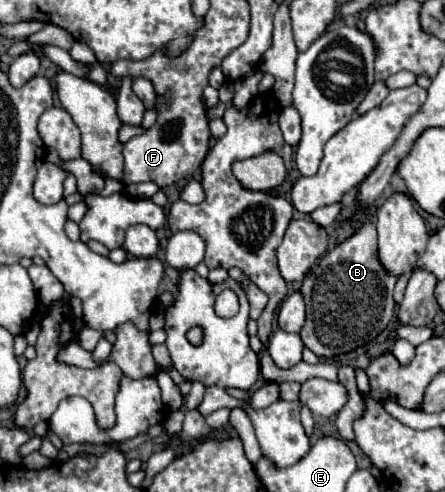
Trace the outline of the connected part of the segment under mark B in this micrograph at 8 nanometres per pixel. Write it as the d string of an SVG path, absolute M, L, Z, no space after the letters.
M363 223L349 239L333 247L333 251L327 251L317 265L311 269L311 273L303 279L301 295L307 305L307 319L301 329L303 343L317 355L317 357L335 357L341 353L347 353L351 349L357 349L371 339L375 339L391 321L395 301L393 301L393 287L397 283L399 275L391 275L377 255L377 231L373 223Z

